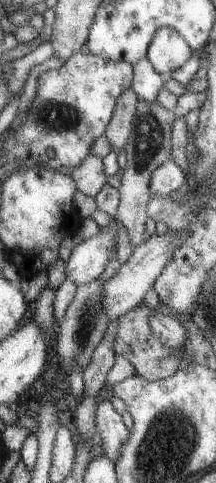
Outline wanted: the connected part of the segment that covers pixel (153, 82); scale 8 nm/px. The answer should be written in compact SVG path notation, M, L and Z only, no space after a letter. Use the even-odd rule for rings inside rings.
M147 56L140 57L135 63L132 63L132 66L134 69L131 85L133 91L139 98L154 102L166 81L164 74L155 71Z

